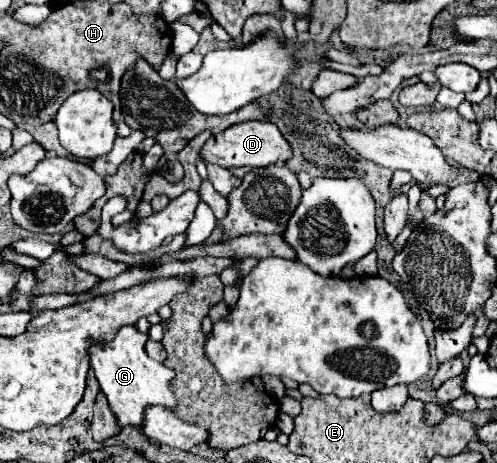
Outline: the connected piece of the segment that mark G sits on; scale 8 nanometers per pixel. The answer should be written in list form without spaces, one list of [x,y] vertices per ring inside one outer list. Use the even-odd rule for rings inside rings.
[[[123,325],[111,341],[89,345],[91,367],[95,371],[101,391],[105,393],[109,407],[113,409],[117,423],[121,427],[125,427],[125,425],[141,427],[143,409],[147,405],[163,405],[167,409],[177,405],[175,397],[169,389],[169,381],[173,379],[175,371],[147,355],[147,351],[145,351],[147,339],[149,339],[149,335],[141,333],[135,325]]]

